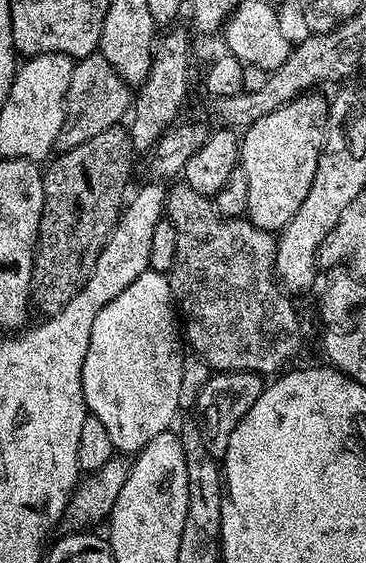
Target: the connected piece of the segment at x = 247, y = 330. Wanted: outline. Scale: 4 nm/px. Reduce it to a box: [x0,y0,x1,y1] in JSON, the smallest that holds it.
[165,182,303,378]

